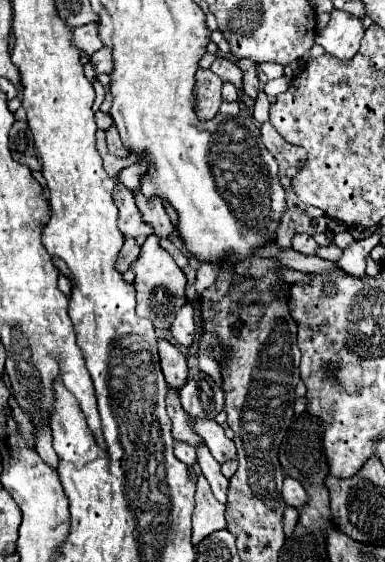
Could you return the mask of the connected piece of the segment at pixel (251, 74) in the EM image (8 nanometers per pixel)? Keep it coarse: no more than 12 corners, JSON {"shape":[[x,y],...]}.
{"shape":[[237,61],[243,69],[245,95],[253,101],[259,93],[257,65],[253,61]]}

